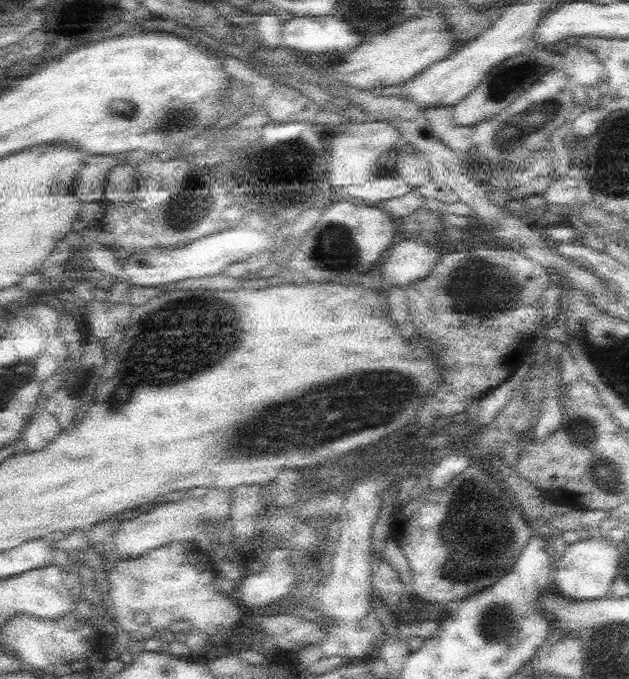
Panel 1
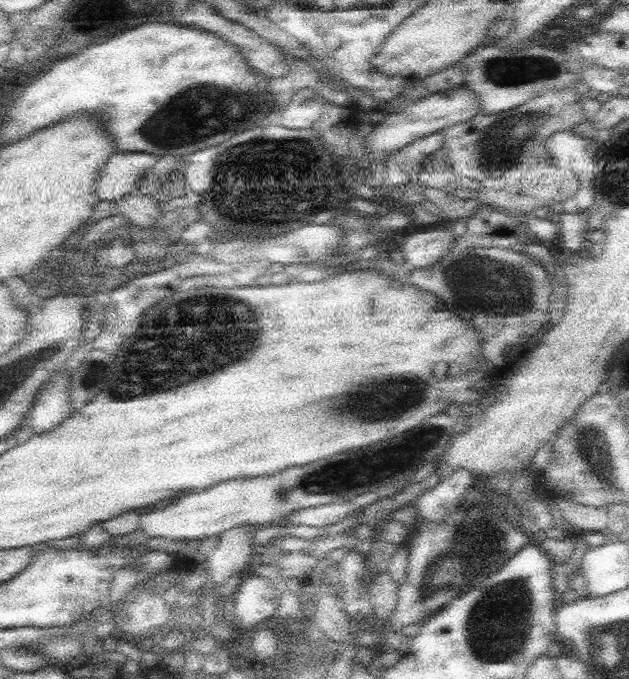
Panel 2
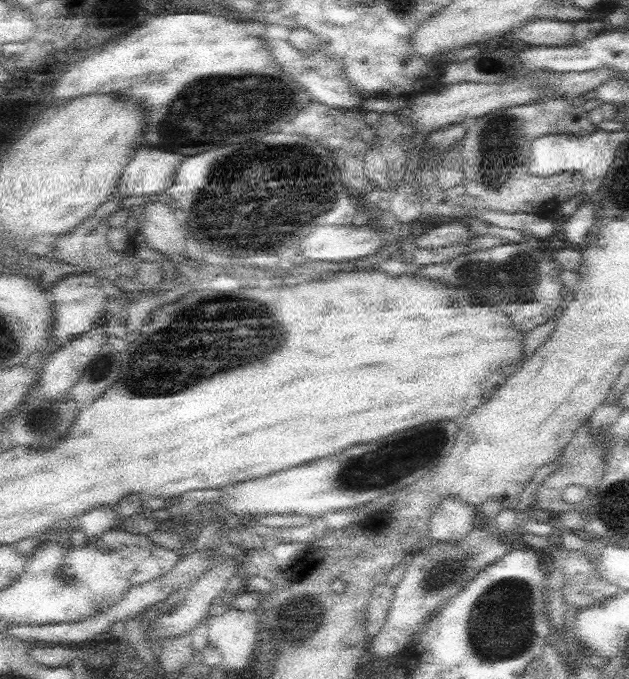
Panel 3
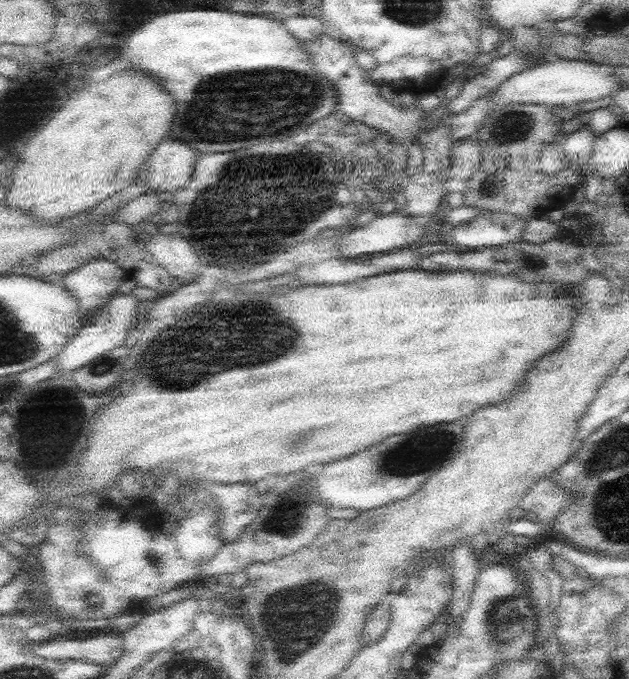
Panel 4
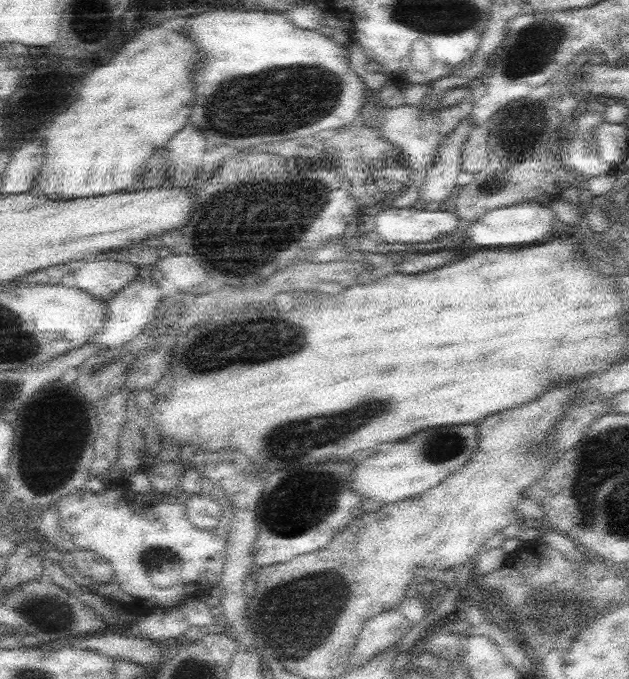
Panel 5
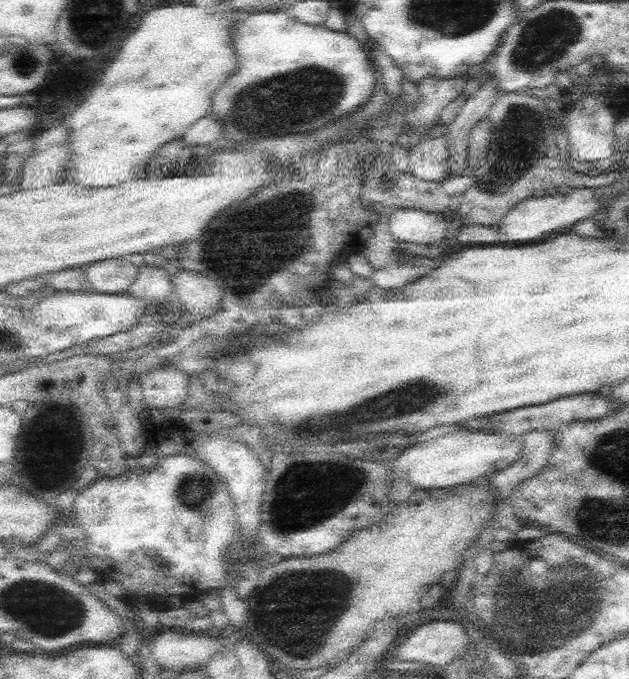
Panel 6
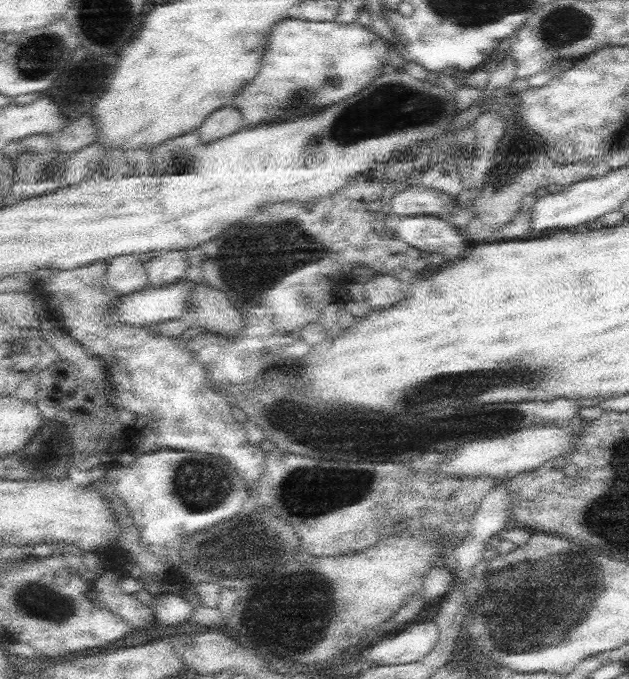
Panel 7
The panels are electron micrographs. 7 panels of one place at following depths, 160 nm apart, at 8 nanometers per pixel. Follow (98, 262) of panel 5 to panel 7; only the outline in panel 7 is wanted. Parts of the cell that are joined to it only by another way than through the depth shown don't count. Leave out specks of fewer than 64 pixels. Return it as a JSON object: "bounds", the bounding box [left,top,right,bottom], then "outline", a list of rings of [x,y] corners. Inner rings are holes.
{"bounds":[106,255,149,296],"outline":[[[138,255],[116,256],[110,259],[106,278],[111,287],[122,296],[140,292],[149,286],[145,263],[138,259]]]}

